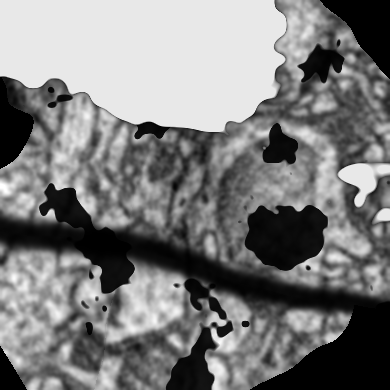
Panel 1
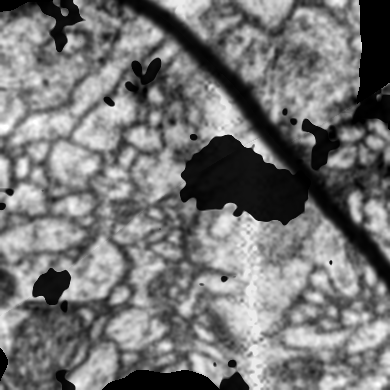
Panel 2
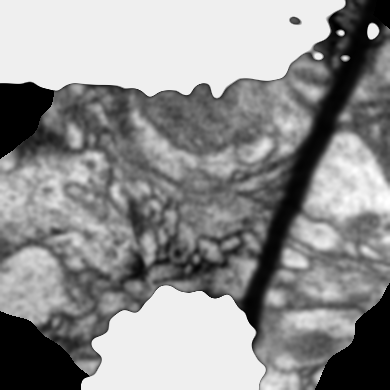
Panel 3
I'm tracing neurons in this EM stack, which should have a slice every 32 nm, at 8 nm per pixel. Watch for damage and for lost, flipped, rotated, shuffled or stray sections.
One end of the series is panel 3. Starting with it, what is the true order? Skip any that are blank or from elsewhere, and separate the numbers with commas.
3, 2, 1

